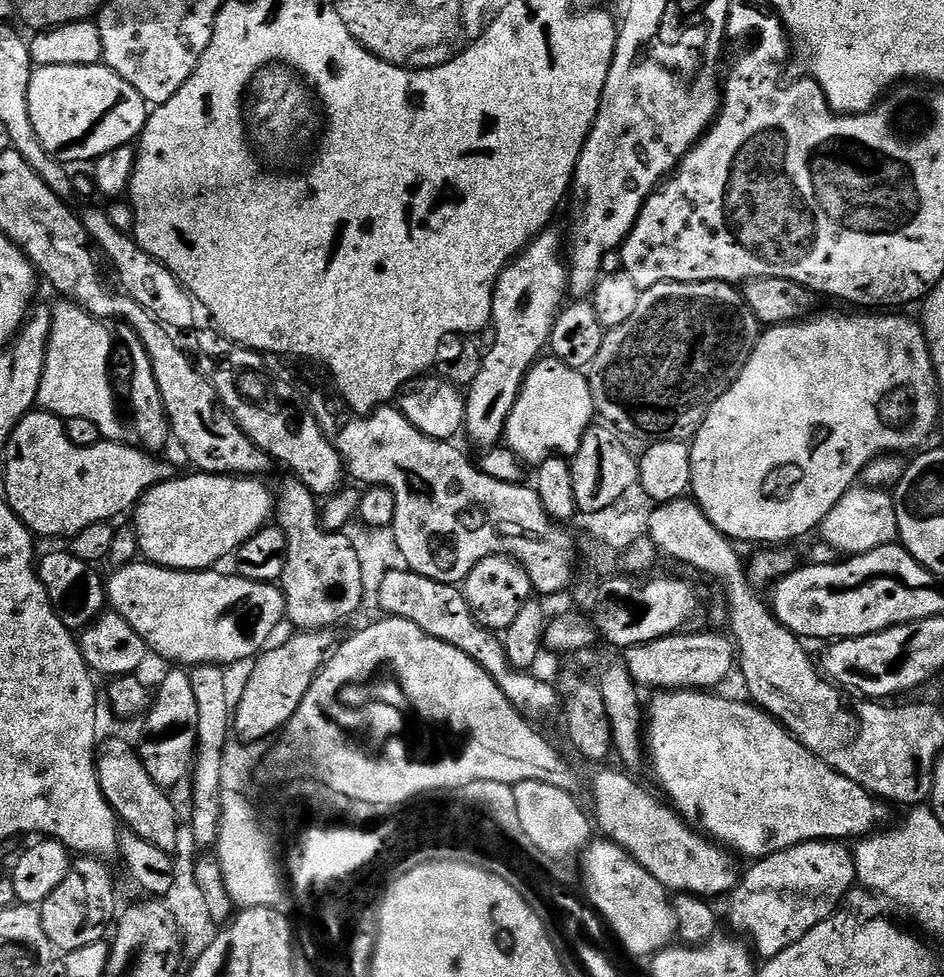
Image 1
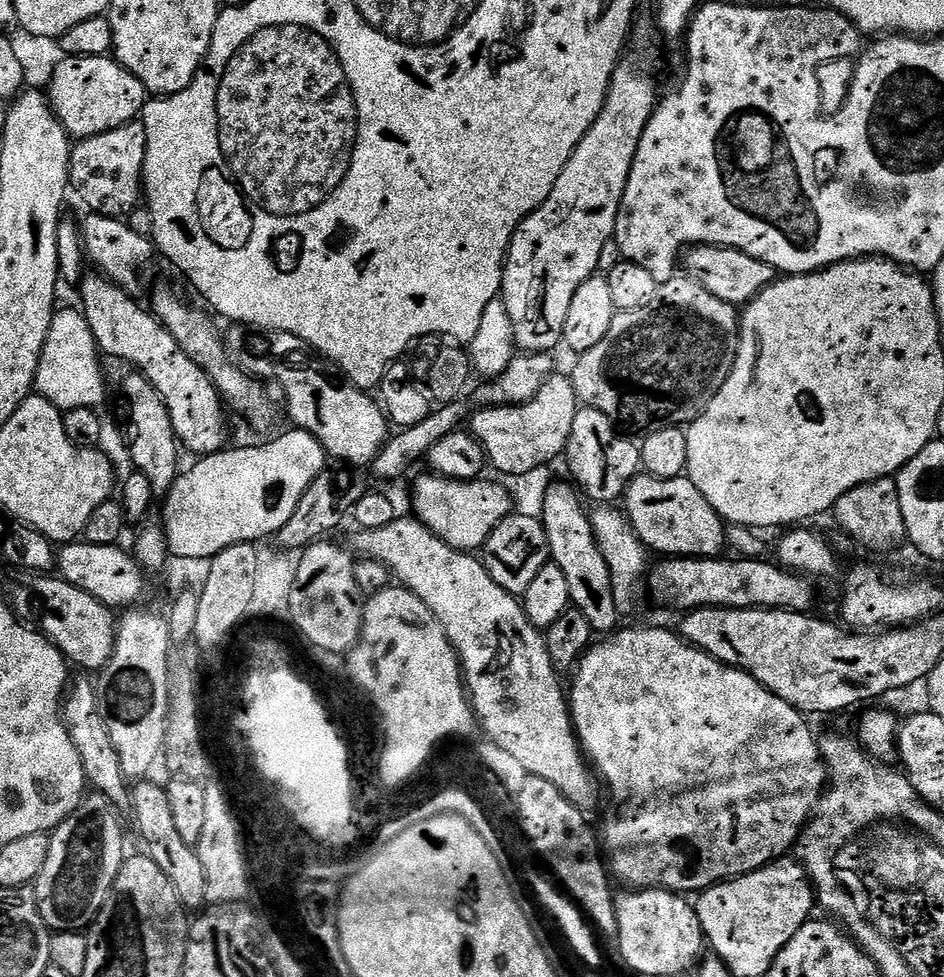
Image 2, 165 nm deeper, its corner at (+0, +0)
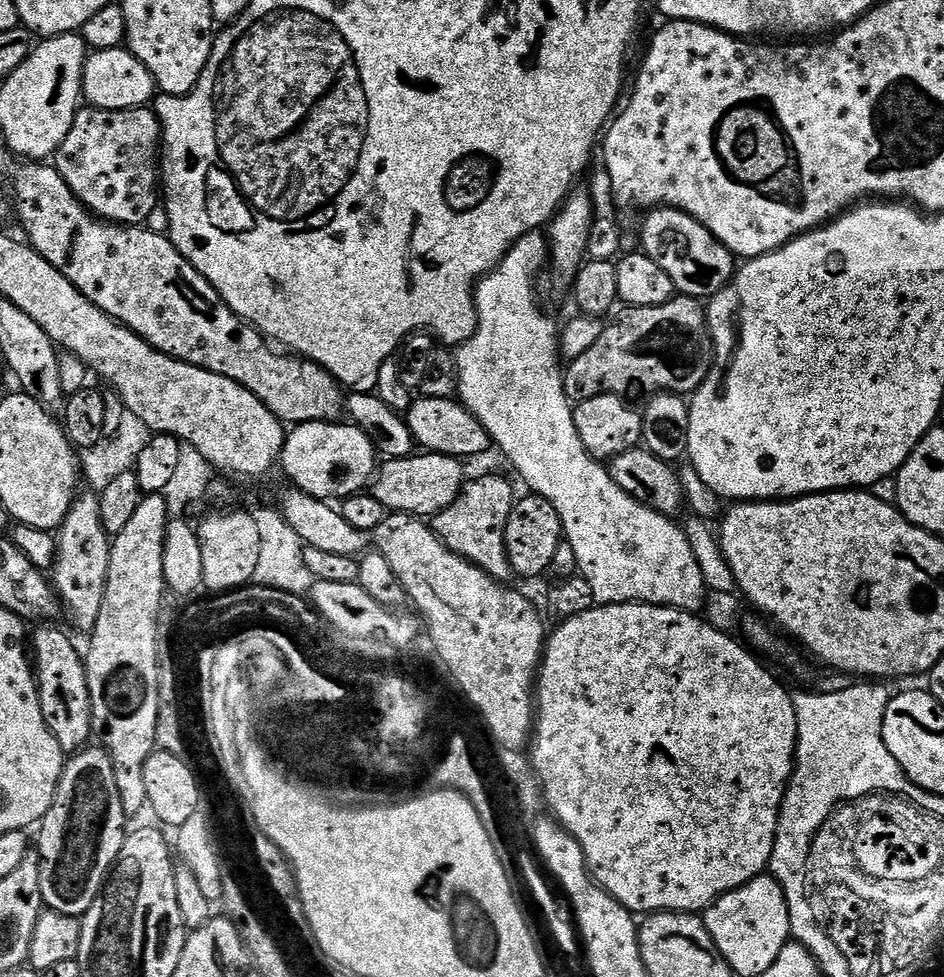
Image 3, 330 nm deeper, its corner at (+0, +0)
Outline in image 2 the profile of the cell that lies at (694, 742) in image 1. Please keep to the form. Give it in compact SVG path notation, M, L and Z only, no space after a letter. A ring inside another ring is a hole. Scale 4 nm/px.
M625 628L615 634L608 634L593 643L580 657L571 673L572 692L567 693L568 706L572 713L572 725L599 779L606 785L606 800L612 805L604 816L604 836L602 832L602 852L606 857L611 875L632 890L665 888L677 894L699 894L705 888L731 880L733 876L745 876L758 870L763 864L771 864L793 851L800 839L804 825L812 818L820 797L824 795L828 783L828 765L820 752L818 736L808 729L805 713L800 712L790 702L782 702L778 694L766 690L750 674L741 668L732 668L718 662L709 652L704 652L689 644L683 636L668 628Z

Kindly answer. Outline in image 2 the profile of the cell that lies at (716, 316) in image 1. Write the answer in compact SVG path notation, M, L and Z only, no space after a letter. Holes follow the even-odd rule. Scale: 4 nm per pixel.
M677 274L657 287L654 298L642 310L617 312L598 346L579 353L570 379L577 401L593 408L629 433L647 434L657 428L678 428L696 421L710 406L714 394L722 390L734 370L740 345L740 312L737 305L714 298L706 286L694 282L687 274Z

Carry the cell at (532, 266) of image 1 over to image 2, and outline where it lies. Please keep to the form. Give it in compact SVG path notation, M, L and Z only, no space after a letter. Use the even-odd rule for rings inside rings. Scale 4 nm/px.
M637 27L630 38L628 53L616 65L607 90L606 102L591 124L590 130L575 147L570 161L558 176L546 202L531 212L515 231L504 263L500 299L513 326L515 347L525 352L547 352L560 346L566 324L566 314L578 286L597 273L601 265L600 251L615 237L618 210L629 180L630 166L637 154L638 142L658 103L658 91L652 72L656 68L658 50L651 32Z

